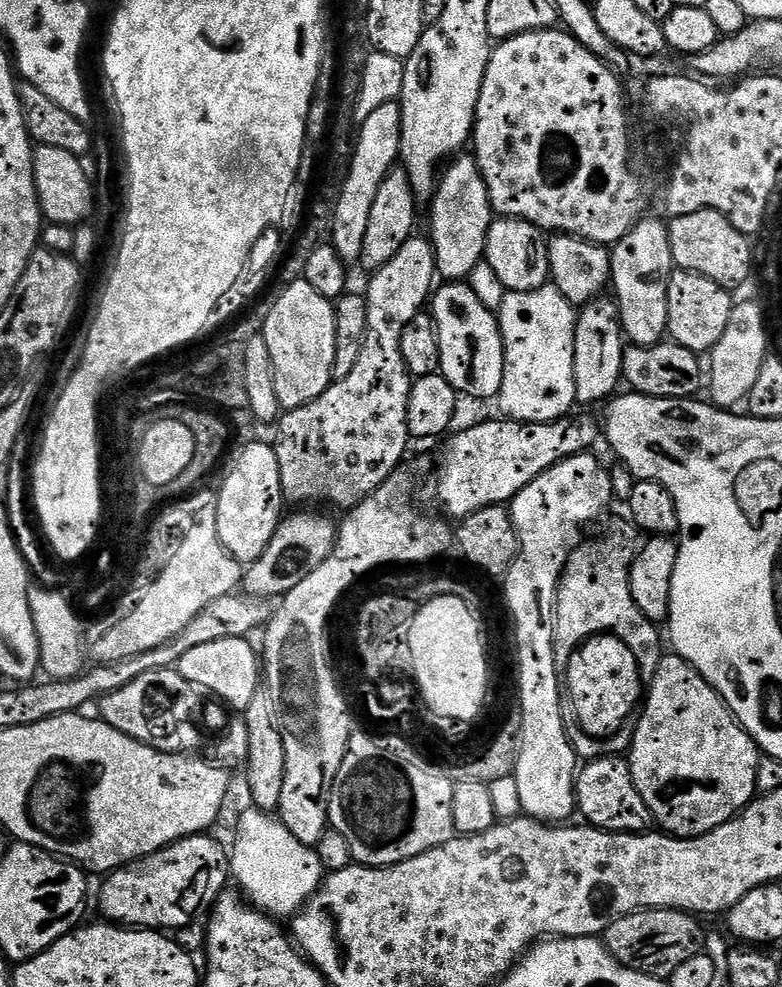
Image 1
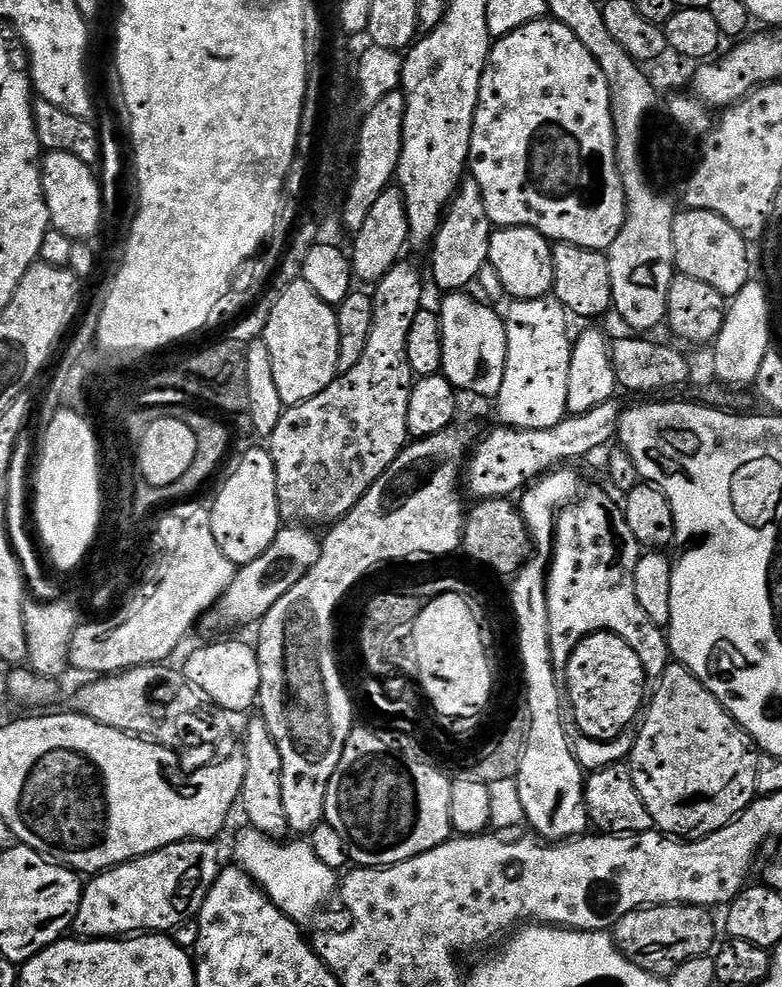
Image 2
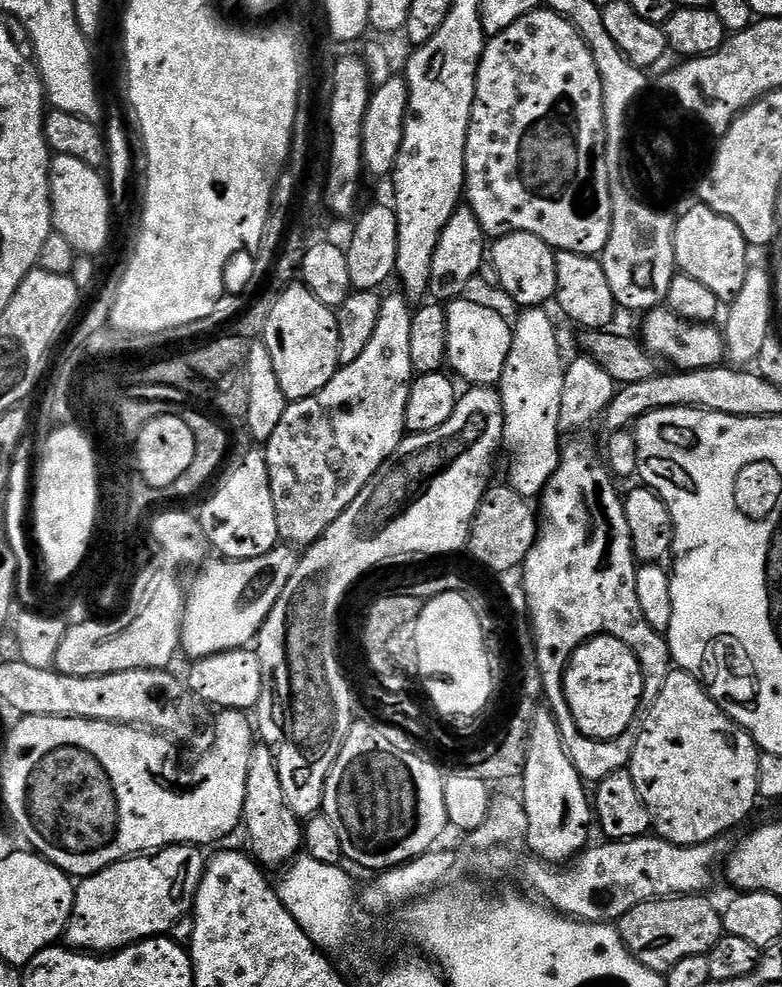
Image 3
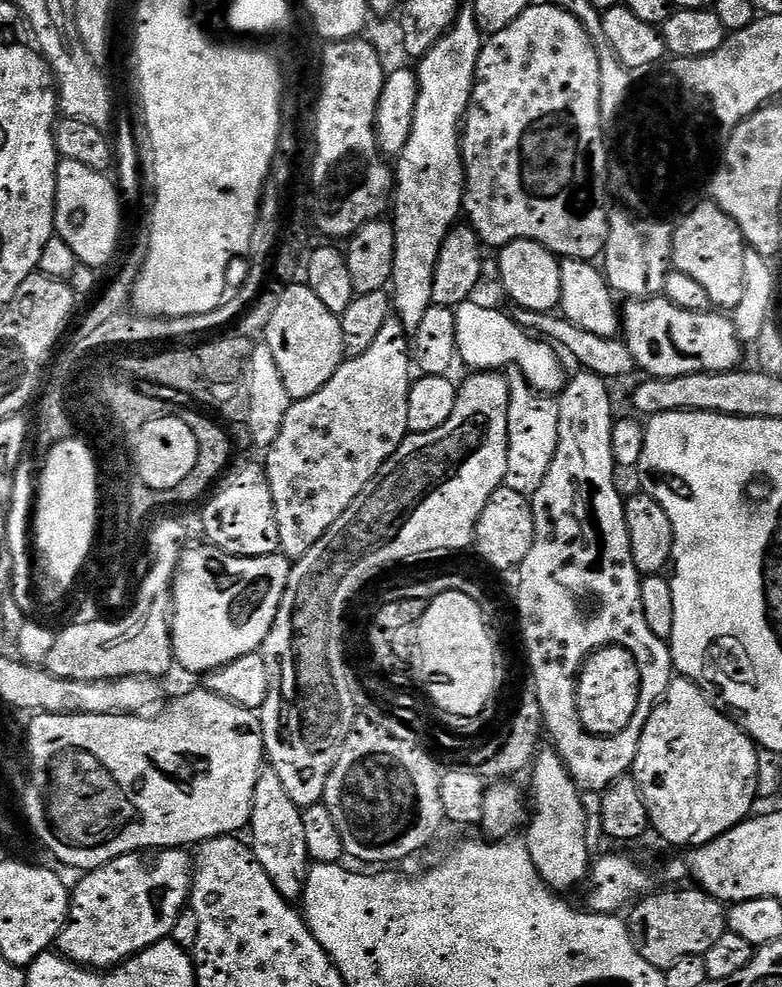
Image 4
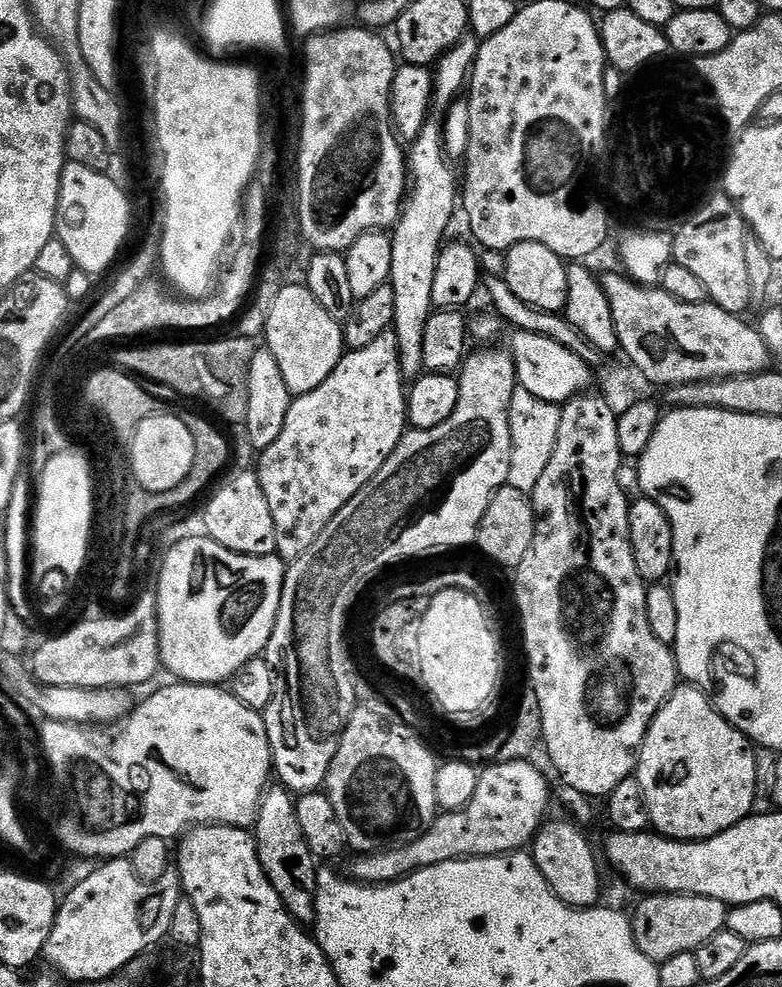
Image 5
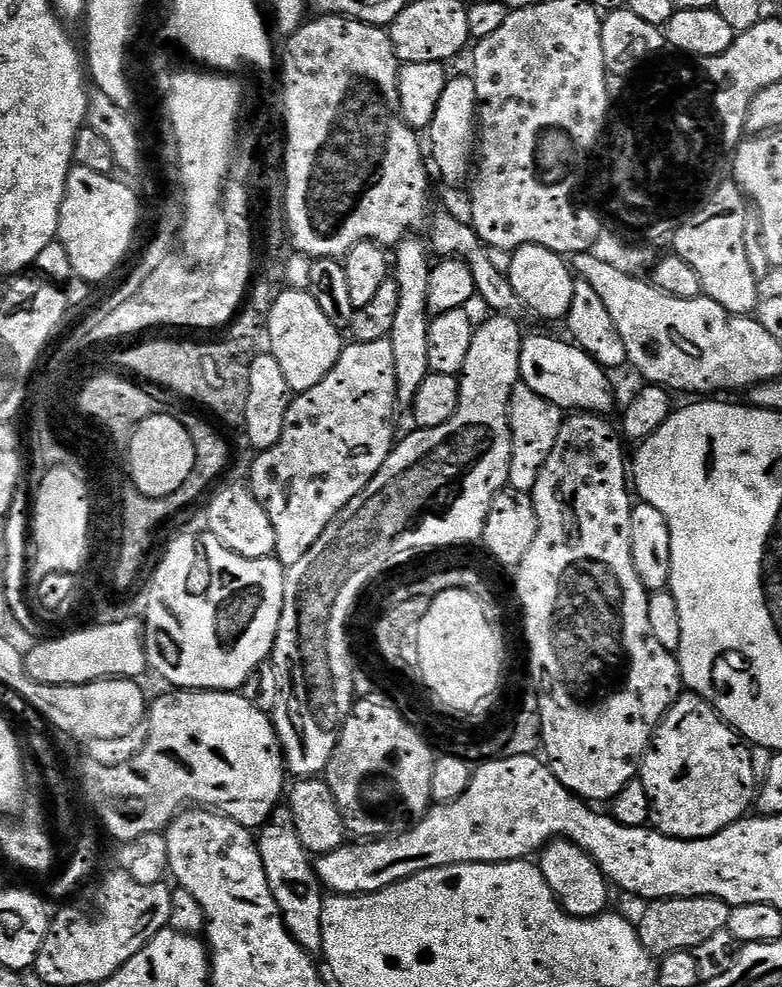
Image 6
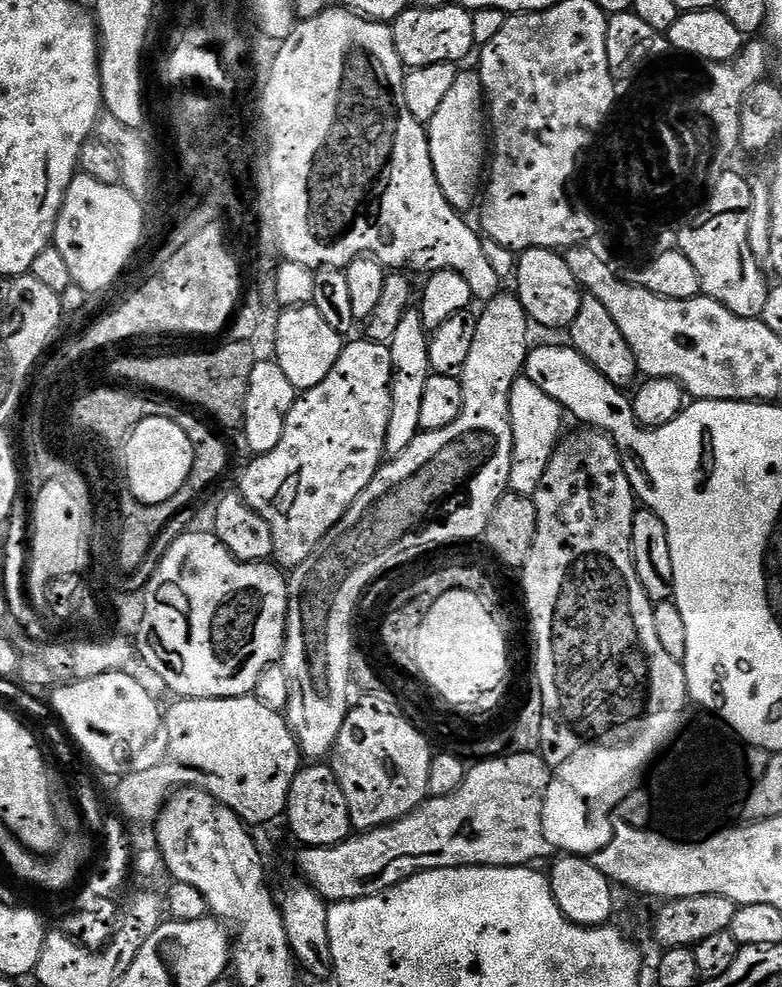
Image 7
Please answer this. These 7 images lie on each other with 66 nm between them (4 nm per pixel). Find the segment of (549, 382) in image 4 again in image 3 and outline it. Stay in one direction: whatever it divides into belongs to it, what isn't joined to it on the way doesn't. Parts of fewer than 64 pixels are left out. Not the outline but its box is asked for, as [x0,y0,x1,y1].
[447,298,513,386]

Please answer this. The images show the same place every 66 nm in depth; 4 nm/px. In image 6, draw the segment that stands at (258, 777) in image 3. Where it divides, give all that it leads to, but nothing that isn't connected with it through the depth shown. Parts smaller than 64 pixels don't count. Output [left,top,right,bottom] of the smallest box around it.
[258,806,326,954]

